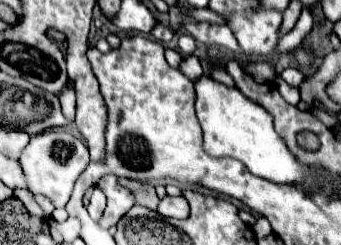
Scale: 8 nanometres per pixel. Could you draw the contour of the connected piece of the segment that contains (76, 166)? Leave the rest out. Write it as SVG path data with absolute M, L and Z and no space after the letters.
M42 132L30 138L20 156L20 164L28 180L28 190L32 194L44 194L56 208L64 208L72 194L72 184L88 166L88 148L68 132Z

